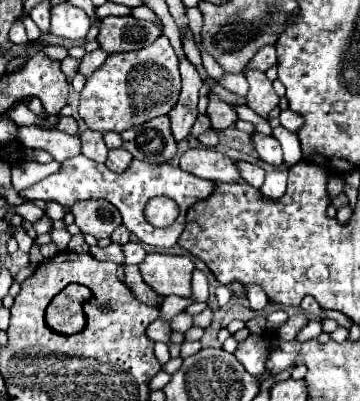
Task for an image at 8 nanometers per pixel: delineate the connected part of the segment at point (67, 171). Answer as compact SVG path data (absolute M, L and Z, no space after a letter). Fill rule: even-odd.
M76 155L68 161L64 161L58 173L46 177L44 181L36 183L34 187L26 189L22 193L22 197L24 199L42 199L42 201L52 199L64 207L70 207L76 201L84 201L84 199L106 199L120 211L124 225L142 243L148 243L154 247L172 247L184 229L186 209L192 203L206 199L212 193L212 185L214 185L214 181L194 177L194 175L190 175L190 173L182 171L180 167L170 165L170 163L142 163L138 159L132 159L132 163L128 165L128 169L124 173L114 173L102 163L94 163L92 159L88 159L84 155ZM154 197L170 197L176 201L180 215L170 227L154 227L148 223L144 209L146 209L148 201Z

